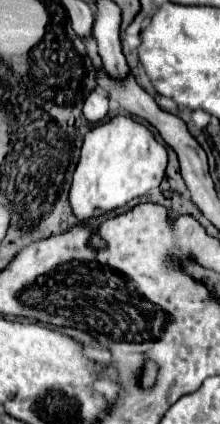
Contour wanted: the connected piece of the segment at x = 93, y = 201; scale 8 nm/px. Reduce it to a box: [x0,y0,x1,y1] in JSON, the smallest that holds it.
[69,116,167,222]

